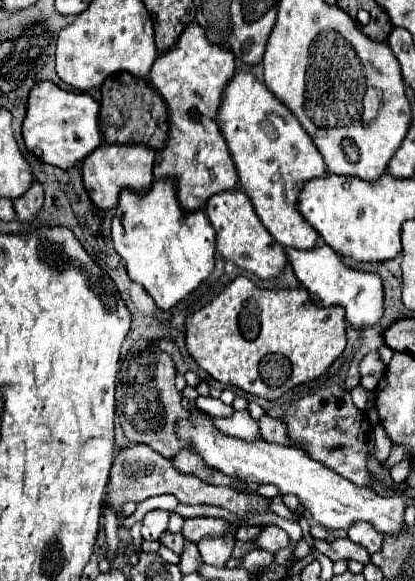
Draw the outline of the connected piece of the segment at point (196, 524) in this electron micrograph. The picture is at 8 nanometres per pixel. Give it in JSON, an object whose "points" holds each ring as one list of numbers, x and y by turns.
{"points":[[188,518,188,520,184,520,182,534,186,540,198,544,198,540,206,534,224,534,226,530,234,532,234,528,236,526,228,524,222,518]]}

